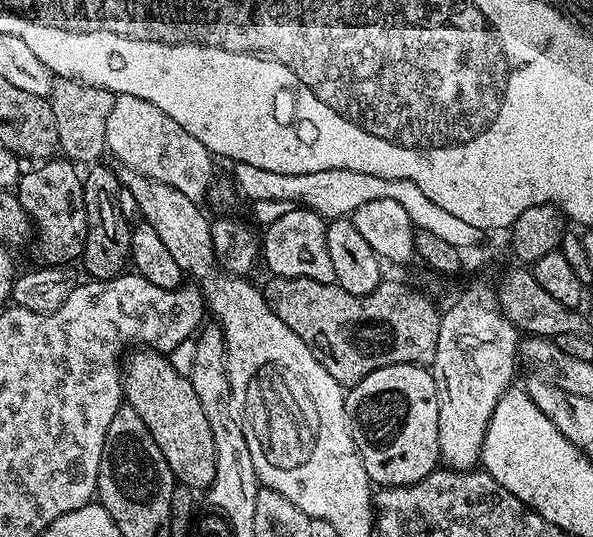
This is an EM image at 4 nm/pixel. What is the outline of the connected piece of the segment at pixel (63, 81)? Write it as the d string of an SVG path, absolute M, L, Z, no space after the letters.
M56 78L52 84L50 101L54 120L58 124L59 149L63 157L73 163L96 164L106 154L106 120L110 117L110 108L114 108L117 95L85 82L75 82L73 78Z

